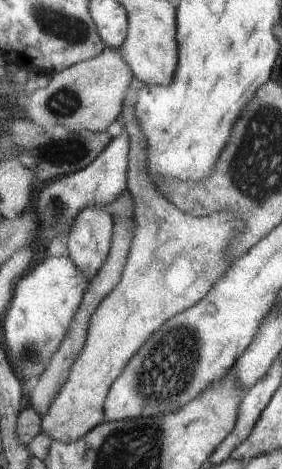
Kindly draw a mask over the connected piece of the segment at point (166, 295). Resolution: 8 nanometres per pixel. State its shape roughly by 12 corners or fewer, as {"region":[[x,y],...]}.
{"region":[[124,109],[134,234],[119,283],[42,417],[75,443],[163,323],[199,303],[243,231],[231,211],[193,217],[147,175]]}

